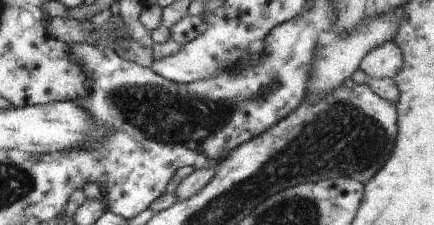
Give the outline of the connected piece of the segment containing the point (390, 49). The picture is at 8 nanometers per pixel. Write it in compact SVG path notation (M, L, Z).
M387 41L373 49L362 62L361 71L370 78L394 80L396 74L403 68L402 52L394 41Z

